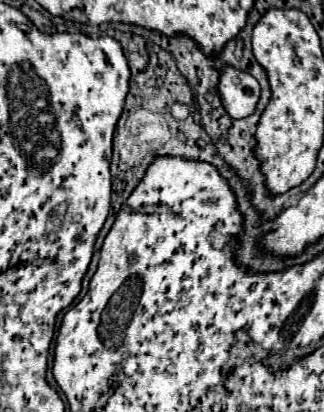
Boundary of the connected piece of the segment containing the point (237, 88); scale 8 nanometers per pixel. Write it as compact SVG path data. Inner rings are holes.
M223 67L223 71L219 71L219 97L231 119L251 115L259 101L259 93L261 87L253 75L235 67Z

